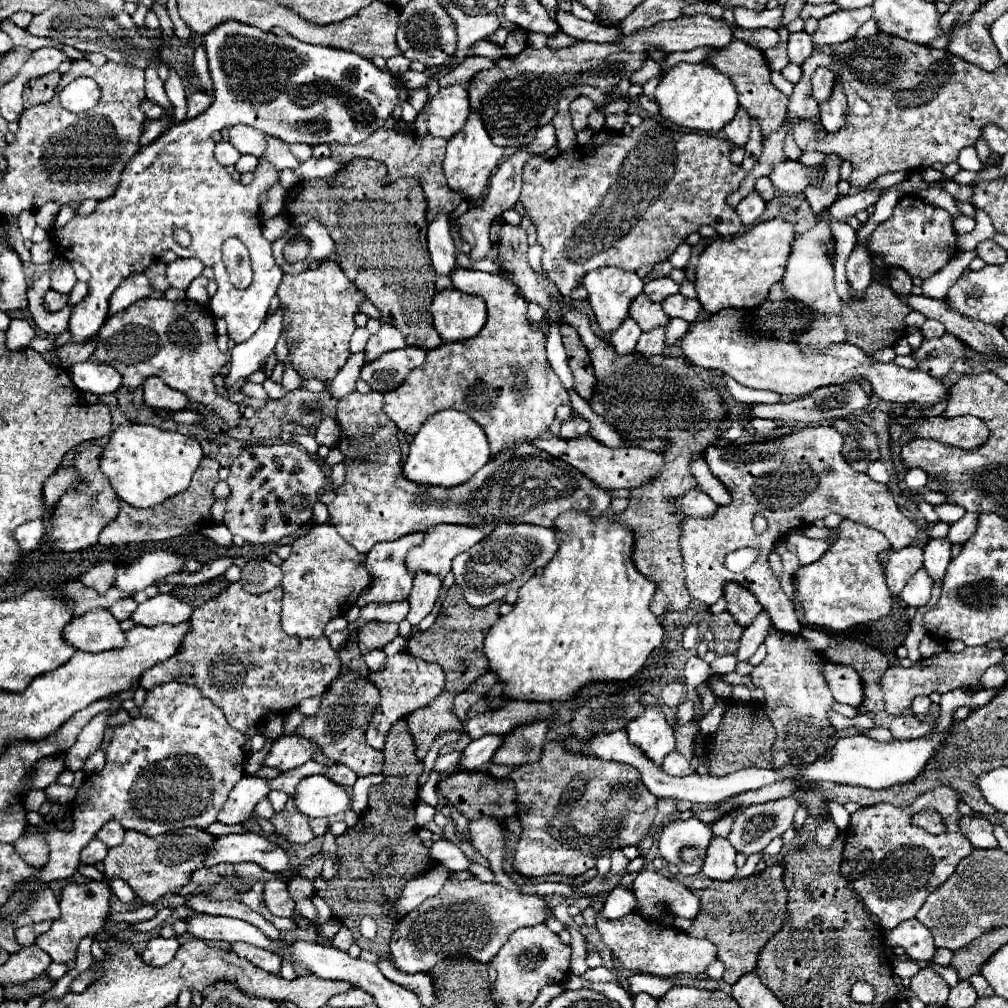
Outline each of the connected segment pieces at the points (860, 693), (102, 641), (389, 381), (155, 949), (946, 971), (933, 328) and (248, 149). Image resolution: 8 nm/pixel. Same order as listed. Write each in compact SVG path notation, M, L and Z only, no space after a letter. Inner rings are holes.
M824 664L824 676L830 684L832 696L840 704L850 704L858 708L864 702L864 682L858 678L854 668L846 668L840 664Z
M96 608L72 618L64 628L64 640L82 652L106 652L124 646L126 632L108 610Z
M406 346L402 350L382 354L382 358L370 362L368 366L364 364L360 378L366 384L370 384L372 390L386 394L388 390L396 390L396 386L402 386L410 370L422 366L424 360L426 360L426 352L422 348Z
M158 936L158 938L152 938L148 942L148 946L144 948L144 952L140 956L150 966L164 966L164 964L168 964L172 960L172 956L176 954L178 946L180 946L180 940L176 936L168 938L168 940Z
M932 962L931 967L936 970L944 980L946 980L946 984L948 984L948 986L954 986L954 984L958 982L956 972L952 970L952 966L950 966L950 964L948 964L948 966L942 966L942 964L935 964Z
M928 318L928 320L922 324L922 332L924 332L924 338L940 338L940 336L946 332L946 328L944 328L942 322Z
M232 126L230 142L236 146L240 154L260 156L266 150L266 134L252 126Z

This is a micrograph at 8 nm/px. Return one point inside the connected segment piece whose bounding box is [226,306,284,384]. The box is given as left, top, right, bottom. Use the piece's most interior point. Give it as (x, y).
(247, 357)

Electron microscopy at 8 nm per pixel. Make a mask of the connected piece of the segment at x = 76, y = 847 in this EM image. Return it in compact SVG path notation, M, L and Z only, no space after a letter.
M168 682L156 686L148 692L140 714L132 718L126 726L116 726L112 742L106 752L106 766L90 774L82 788L78 788L74 802L70 804L72 828L60 830L54 822L46 826L26 826L28 832L36 830L44 834L50 846L50 864L46 864L36 876L40 882L72 878L80 864L80 850L94 838L94 834L104 826L104 822L116 820L126 830L138 830L146 836L160 836L170 830L180 830L186 826L208 828L216 822L218 812L228 800L234 784L244 776L246 760L246 736L238 730L232 730L224 718L224 712L204 698L198 686Z

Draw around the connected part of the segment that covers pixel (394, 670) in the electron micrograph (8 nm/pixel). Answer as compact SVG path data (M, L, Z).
M402 650L394 656L388 656L384 668L378 672L368 670L366 678L380 692L380 706L376 706L376 710L372 712L372 716L368 720L368 728L366 728L366 742L372 744L376 750L382 750L384 738L386 738L388 730L392 728L392 724L406 718L416 708L430 704L444 690L444 682L446 682L440 664L420 662L420 658L412 658L412 654L408 654L408 650Z

